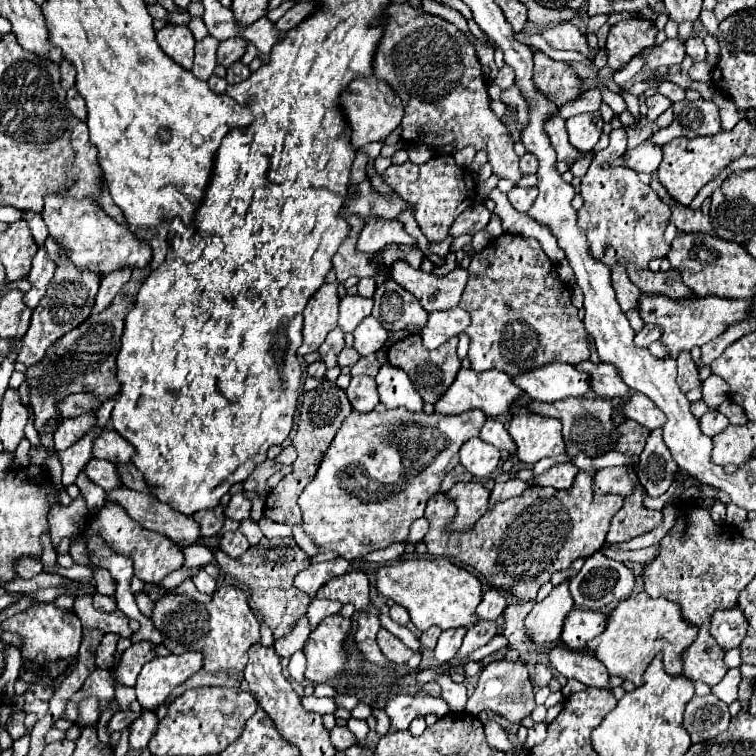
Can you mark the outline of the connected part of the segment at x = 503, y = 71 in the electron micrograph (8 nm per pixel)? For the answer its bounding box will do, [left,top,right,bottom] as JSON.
[493,65,515,91]

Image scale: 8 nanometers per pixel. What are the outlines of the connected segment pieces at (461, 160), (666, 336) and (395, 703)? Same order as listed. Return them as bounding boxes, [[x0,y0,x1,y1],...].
[[454,145,476,167],[639,297,749,357],[385,695,449,731]]

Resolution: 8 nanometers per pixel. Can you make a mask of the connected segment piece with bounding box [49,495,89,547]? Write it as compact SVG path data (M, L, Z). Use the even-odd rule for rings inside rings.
M79 495L77 499L73 499L73 503L69 507L65 505L53 505L51 515L49 515L49 535L53 539L53 545L57 547L59 541L63 537L69 535L77 535L83 531L83 523L87 519L87 503L85 497Z

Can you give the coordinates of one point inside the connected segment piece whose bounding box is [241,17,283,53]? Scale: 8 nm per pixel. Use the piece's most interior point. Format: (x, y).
(262, 33)

